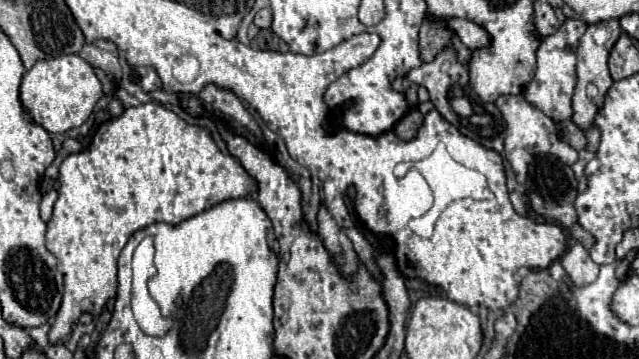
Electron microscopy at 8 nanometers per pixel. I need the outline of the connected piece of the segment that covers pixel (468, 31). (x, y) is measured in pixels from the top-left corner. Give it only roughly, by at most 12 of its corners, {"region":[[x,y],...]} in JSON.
{"region":[[450,18],[444,26],[464,46],[486,46],[490,36],[470,20]]}

